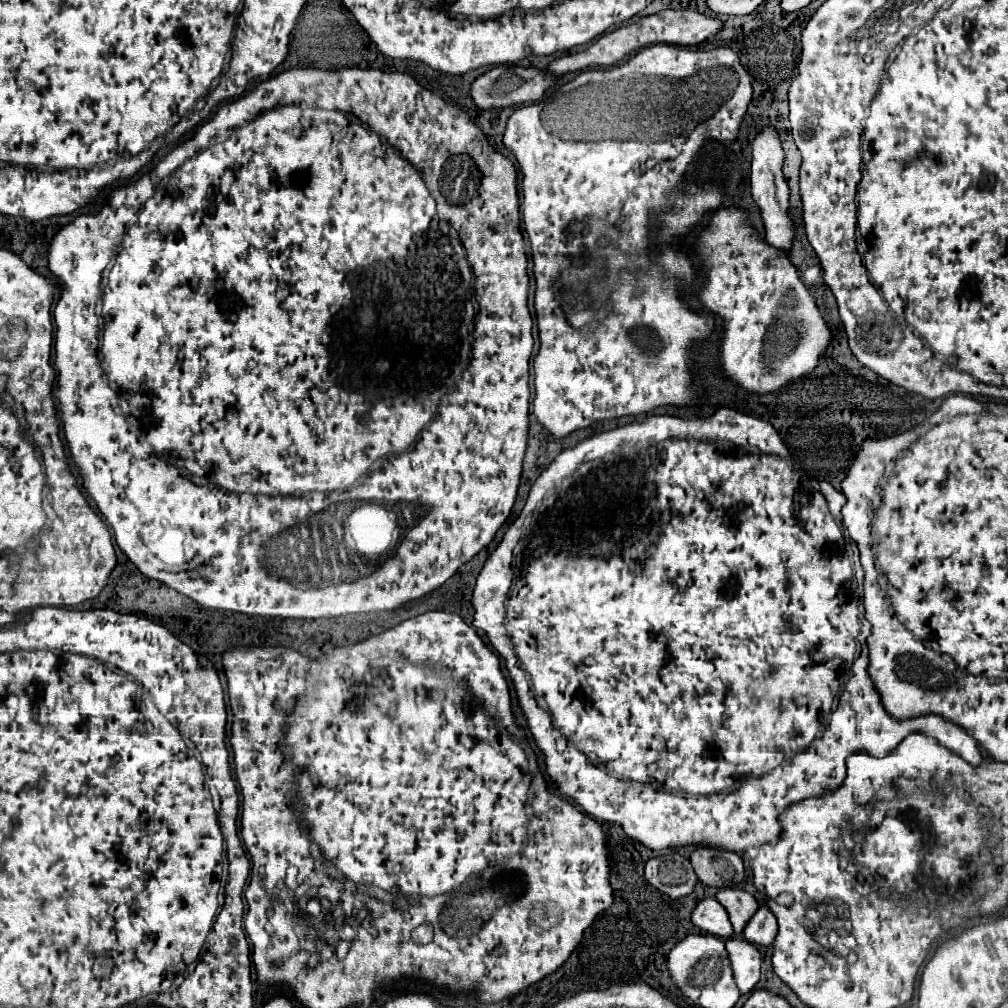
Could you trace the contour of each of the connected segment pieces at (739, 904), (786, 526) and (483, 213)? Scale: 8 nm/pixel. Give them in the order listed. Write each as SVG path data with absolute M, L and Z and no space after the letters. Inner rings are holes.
M722 889L722 891L718 891L716 899L726 907L728 915L730 915L730 923L732 923L736 935L742 933L742 927L758 911L758 901L742 889Z
M720 407L720 408L718 408L718 409L717 409L717 410L716 410L716 411L714 411L714 413L712 413L712 415L706 415L706 416L691 416L691 418L686 418L686 419L685 419L685 418L681 418L681 417L676 417L676 416L675 416L675 417L674 417L674 416L670 416L670 415L667 415L667 414L665 414L665 415L645 415L645 416L642 416L642 417L640 417L640 418L639 418L639 417L637 417L637 418L633 418L633 420L632 420L632 421L630 421L630 422L628 422L628 423L626 423L626 424L623 424L623 418L621 418L621 419L619 419L619 421L620 421L620 422L619 422L619 424L618 424L618 425L617 425L617 426L616 426L616 428L615 428L615 432L599 432L599 433L595 433L595 434L593 434L593 435L592 435L592 436L591 436L591 437L589 437L589 438L587 438L587 439L585 439L585 440L584 440L584 441L582 441L582 442L580 442L580 443L579 443L579 444L577 444L577 445L576 445L576 446L575 446L575 447L574 447L574 448L568 448L568 449L565 449L565 450L563 450L563 451L562 451L562 452L561 452L561 453L560 453L560 454L559 454L559 455L558 455L558 456L557 456L557 457L556 457L556 458L555 458L555 459L554 459L554 461L553 461L553 462L552 462L552 463L551 463L551 464L550 464L550 465L549 465L549 466L548 466L548 467L547 467L547 468L546 468L546 469L544 469L544 471L542 471L542 473L541 473L541 474L540 474L540 476L539 476L539 477L538 477L538 479L536 479L536 481L535 481L535 482L534 482L534 483L533 483L533 485L532 485L532 487L531 487L531 489L530 489L530 491L529 491L529 494L528 494L528 499L527 499L527 501L526 501L526 504L525 504L525 506L524 506L524 508L523 508L523 510L522 510L522 513L520 513L520 517L518 517L518 519L516 519L516 523L512 523L512 525L510 525L510 529L508 529L508 531L510 531L510 533L514 533L514 535L506 535L506 533L504 533L504 539L502 539L502 541L500 541L500 545L498 545L498 547L496 547L496 549L494 549L494 553L492 553L492 555L490 555L490 557L488 557L488 561L486 561L486 563L484 563L484 567L482 567L482 571L480 571L480 575L478 575L478 581L476 581L476 587L474 587L474 593L472 593L472 605L474 605L474 609L476 609L476 613L474 613L474 621L472 621L472 625L474 625L474 627L476 627L476 629L482 629L482 631L484 631L484 633L486 633L486 635L488 635L488 639L490 639L490 643L492 643L492 645L494 645L494 649L496 649L496 651L498 651L498 653L500 653L500 655L502 655L502 657L504 657L504 659L506 659L506 667L508 667L508 673L510 673L510 677L512 677L512 681L514 681L514 685L516 685L516 695L518 695L518 701L520 701L520 707L522 707L522 711L524 711L524 715L526 715L526 719L528 719L528 727L530 727L530 731L532 731L532 735L534 735L534 739L536 739L536 745L538 745L538 747L540 747L540 751L542 751L542 753L544 753L544 757L546 757L546 765L548 765L548 769L546 769L546 771L548 771L548 775L550 775L550 777L552 777L552 779L554 779L554 781L556 781L556 783L558 783L558 791L560 791L560 795L564 795L564 797L572 797L572 799L574 799L574 801L576 801L576 803L578 803L578 805L580 805L580 807L582 807L582 809L584 809L584 811L586 811L586 813L588 813L588 815L592 815L592 817L594 817L594 819L600 819L600 821L610 821L610 823L618 823L618 825L620 825L620 827L622 827L622 829L624 829L624 833L626 833L626 835L628 835L628 837L632 837L632 839L636 839L636 841L640 841L640 843L644 843L644 845L646 845L646 847L650 847L650 849L674 849L674 847L688 847L688 845L702 845L702 847L716 847L716 849L728 849L728 851L734 851L734 853L744 853L744 851L746 851L746 849L750 849L750 847L760 847L760 845L764 845L764 843L776 843L776 839L780 839L780 815L782 815L782 813L784 813L784 811L788 811L788 807L790 807L790 805L794 805L794 803L796 803L796 801L804 801L804 799L808 799L808 797L820 797L820 795L826 795L826 793L832 793L832 791L834 791L834 789L838 789L838 787L840 787L840 783L842 783L842 781L844 781L844 777L846 777L846 759L848 759L848 757L850 757L850 755L854 755L854 753L868 753L868 755L874 755L874 757L884 757L884 755L888 755L888 753L890 753L890 751L884 751L884 741L860 741L860 739L868 739L868 727L870 727L870 701L880 701L880 699L878 699L878 693L876 693L876 689L874 689L874 687L872 687L872 683L870 683L870 677L868 677L868 673L866 673L866 667L868 667L868 648L867 648L867 643L866 643L866 639L867 639L867 638L868 638L868 637L869 637L869 635L870 635L870 633L871 633L871 624L870 624L870 623L869 623L869 622L868 622L868 620L867 620L867 619L866 619L866 618L865 618L865 610L864 610L864 607L863 607L863 604L862 604L862 599L863 599L863 595L864 595L864 587L863 587L863 581L864 581L864 571L863 571L863 569L862 569L862 566L861 566L861 564L860 564L860 555L859 555L859 549L858 549L858 547L857 547L857 545L856 545L856 544L855 544L855 543L854 543L854 544L852 544L852 543L851 543L851 549L852 549L852 556L853 556L853 567L852 567L852 563L850 563L850 555L848 555L848 553L846 553L846 537L844 537L844 531L842 531L842 527L838 527L838 523L836 523L836 521L834 521L834 517L832 517L832 515L830 515L830 511L828 511L828 507L832 507L832 511L840 511L840 509L842 509L842 505L844 505L844 503L846 503L846 497L844 497L844 495L842 495L842 493L840 493L840 491L836 491L836 489L834 489L834 487L832 487L832 485L830 485L830 483L828 483L828 482L827 482L827 481L824 481L824 480L822 480L822 481L820 481L820 491L818 491L818 483L816 483L816 481L814 481L814 479L806 479L806 477L802 477L802 475L800 475L800 473L798 473L798 471L796 471L796 469L794 469L794 467L792 467L792 461L790 461L790 453L789 453L789 449L788 449L788 447L784 447L784 441L782 441L782 439L780 439L780 435L778 435L778 431L776 431L776 429L774 429L774 427L772 427L772 425L770 425L770 423L764 423L764 421L760 421L760 419L754 419L754 417L750 417L750 415L742 415L742 413L740 413L740 412L739 412L739 411L736 411L736 410L734 410L734 409L730 409L730 408L726 408L726 407ZM848 673L851 673L851 675L852 675L852 676L851 676L851 677L850 677L850 678L849 678L849 680L850 680L850 681L848 681L848 683L846 683L846 687L844 687L844 691L842 691L842 693L840 693L840 699L838 699L838 707L836 707L836 711L834 711L834 713L832 713L832 719L830 719L830 707L832 707L832 697L836 697L836 693L838 693L838 689L840 689L840 681L844 681L844 679L846 679L846 677L848 677ZM764 683L770 683L770 691L766 691L766 689L764 689ZM776 711L786 711L786 715L784 715L784 713L780 713L780 715L782 715L782 717L780 717L780 723L778 723L778 719L776 719Z
M292 67L292 69L288 69L288 71L282 71L282 73L278 73L278 75L272 75L272 77L268 77L268 79L264 79L264 81L260 81L260 83L258 83L258 85L254 85L254 87L252 87L252 89L250 89L250 93L246 93L246 95L244 95L244 97L240 97L240 99L236 99L236 101L232 101L232 103L226 103L226 105L222 105L222 107L220 107L220 109L218 109L218 113L216 113L216 115L214 115L214 119L212 119L212 121L208 121L208 123L204 123L204 125L202 125L202 127L200 127L200 129L198 129L198 131L196 131L196 133L194 133L194 135L192 135L192 137L190 137L190 139L188 139L188 141L182 141L182 143L180 143L180 145L176 145L176 147L174 147L174 149L172 149L172 151L168 151L168 153L166 153L166 155L164 155L164 157L162 157L162 159L160 159L160 161L158 161L158 165L156 165L156 167L154 167L154 169L150 169L150 171L148 171L148 173L144 173L144 175L142 175L142 177L140 177L140 179L136 179L136 181L132 181L132 183L128 183L128 185L124 185L124 187L116 187L116 189L112 189L112 191L110 191L110 193L108 193L108 197L106 197L106 203L98 203L98 211L96 211L96 213L82 213L82 215L78 215L78 217L76 217L76 219L74 219L74 221L72 221L72 223L68 223L68 225L64 225L64 227L62 227L62 229L60 229L60 231L58 231L58 233L56 233L56 235L54 235L54 237L52 237L52 241L50 241L50 247L48 247L48 269L50 269L50 273L52 273L52 275L54 275L54 279L56 279L56 281L58 281L58 283L62 283L62 285L60 285L60 293L58 293L58 295L60 295L60 299L58 299L58 303L56 303L56 307L54 307L54 323L56 323L56 345L54 345L54 351L56 351L56 359L54 359L54 369L56 369L56 403L58 403L58 415L60 415L60 419L62 419L62 425L64 425L64 437L66 437L66 441L68 441L68 451L70 451L70 457L72 457L72 461L74 461L74 463L76 463L76 467L78 467L78 473L80 473L80 477L82 477L82 487L84 487L84 491L86 491L86 493L88 493L88 497L90 497L90 499L92 499L92 501L94 501L94 503L96 503L96 507L98 507L98 511L100 511L100 515L102 515L102 517L104 517L104 521L106 521L106 523L108 523L108 525L112 525L112 529L114 529L114 531L116 531L116 535L114 535L114 537L116 537L116 543L118 543L118 547L120 547L120 549L122 549L122 551L124 551L124 555L126 555L126 557L128 557L128 559L130 559L130 561L132 561L132 563L134 563L134 565L136 565L136 567L138 567L138 571L140 571L140 573L142 573L142 575L146 575L146 577L150 577L150 579L156 579L156 581L160 581L160 583L164 583L164 585L166 585L166 587L170 587L170 589L174 589L174 591L178 591L178 593L182 593L182 595L186 595L186 597L190 597L190 599L192 599L192 601L196 601L196 603L198 603L198 605L202 605L202 607L208 607L208 609L224 609L224 611L234 611L234 613L244 613L244 615L258 615L258 617L270 617L270 618L277 618L277 617L279 617L279 618L282 618L282 619L287 619L287 618L290 618L290 619L338 619L338 617L342 617L342 615L350 615L350 613L384 613L384 611L394 611L394 609L398 609L398 607L402 607L402 605L406 605L406 603L410 603L410 601L412 601L412 599L420 599L420 597L424 597L424 595L426 595L426 593L430 593L430 591L434 591L434 589L438 589L438 587L440 587L440 585L444 585L444 583L446 583L446 581L448 581L448 579L450 579L450 577L452 577L452 575L454 575L454 573L456 573L456 571L458 571L458 567L460 567L460 565L464 565L464 563L466 563L466 561L470 561L470 559L472 559L472 557L474 557L474 555L476 555L476 553L478 553L478 551L480 551L480 549L484 549L484 547L486 547L486 545L488 545L488 543L490 543L490 541L492 541L492 539L494 539L494 535L496 535L496 531L498 531L498 529L500 529L500 525L502 525L502 523L504 523L504 521L506 521L506 519L508 519L508 515L510 515L510 511L512 511L512 505L514 505L514 499L516 499L516 491L518 491L518 483L520 483L520 473L522 473L522 461L524 461L524 453L526 453L526 447L528 447L528 427L530 427L530 421L528 421L528 401L530 401L530 389L528 389L528 359L530 359L530 353L532 353L532 345L534 345L534 339L532 339L532 317L531 317L531 315L530 315L530 311L528 311L528 287L530 287L530 279L528 279L528 273L526 273L526 265L528 265L528 259L526 259L526 251L524 251L524 239L522 239L522 231L520 231L520 207L518 207L518 177L516 177L516 167L514 167L514 163L512 163L512 161L510 161L510 159L508 159L508 157L506 157L506 155L502 155L502 153L500 153L500 151L498 151L498 149L496 149L496 147L494 147L494 145L492 145L492 143L490 143L490 141L488 141L488 139L486 139L486 137L484 137L484 131L482 131L482 127L480 127L480 125L478 125L478 121L474 121L474 119L472 119L472 117L470 117L470 115L468 115L468 113L466 113L466 111L462 111L462 109L460 109L460 107L458 107L458 105L452 105L452 103L446 103L446 101L444 101L444 99L442 99L442 97L438 97L438 95L436 95L436 93L432 93L432 91L428 91L428 89L424 89L424 87L422 87L422 85L420 85L420 83L418 83L418 81L416 81L416 79L414 79L414 77L412 77L412 75L408 75L408 73L398 73L398 71L394 71L394 73L384 73L384 71L380 71L380 69L360 69L360 67L344 67L344 69L326 69L326 71L324 71L324 69L316 69L316 67ZM340 111L344 111L344 113L352 113L352 115L356 115L356 117L358 117L358 119L362 119L362 121L364 121L364 123L366 123L366 127L368 127L368 129L372 129L372 131L368 131L368 129L366 129L366 127L362 127L362 123L358 123L358 121L350 121L350 119L346 119L346 115L344 115L344 113L340 113ZM228 129L234 129L234 131L232 131L232 133L230 133L230 137L228 137L228 139L226 139L226 141L224 141L224 143L216 143L216 135L220 135L220 133L226 133L226 131L228 131ZM138 211L140 211L140 213L139 213L139 215L138 215L138 218L137 218L137 221L136 221L136 223L126 223L126 221L132 221L132 215L136 215L136 213L138 213ZM438 215L440 215L440 219L446 219L446 221L448 221L448 223L450 223L450 225L452 225L452 227L454 227L454 229L456 229L456 231L458 231L458 237L460 237L460 241L462 241L462 243L454 243L454 239L446 239L446 237L444 237L444 235L442 235L442 231L440 231L440 227L438 227L438 225L440 225L440 219L438 219ZM412 243L416 243L416 295L412 295L412 291L408 291L408 287L400 287L400 259L404 259L404 255L408 255L408 251L412 251ZM108 264L112 264L112 270L111 270L111 271L110 271L110 272L109 272L109 277L108 277L108 285L106 285L106 286L103 286L103 285L100 285L100 281L102 281L102 271L104 271L104 267L106 267L106 265L108 265ZM474 293L476 293L476 300L477 300L477 302L478 302L478 305L479 305L479 308L480 308L480 309L478 309L478 315L476 315L476 311L474 311L474 307L472 307L472 295L474 295ZM164 453L166 453L166 457L168 457L168 459L170 459L170 461L172 461L172 463L174 463L174 465L176 465L176 467L180 467L180 469L186 469L186 471L187 471L187 472L186 472L186 471L183 471L183 470L180 470L180 471L176 471L176 467L172 467L172 463L167 463L167 459L165 459L165 458L162 458L162 456L160 456L160 455L164 455ZM146 523L160 523L160 525L162 525L162 527L164 527L164 533L162 533L162 537L160 537L160 539L158 539L158 541L154 541L154 543L146 543L146 541L144 541L144 539L142 539L142 529L144 529L144 525L146 525ZM170 567L190 567L190 569L184 569L184 571L172 571L172 569L170 569Z

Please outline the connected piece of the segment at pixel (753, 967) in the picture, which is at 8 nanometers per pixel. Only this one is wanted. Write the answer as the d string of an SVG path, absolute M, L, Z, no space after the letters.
M730 937L726 941L726 951L730 955L736 985L740 989L740 993L750 993L760 979L760 953L758 953L758 949L744 939Z

